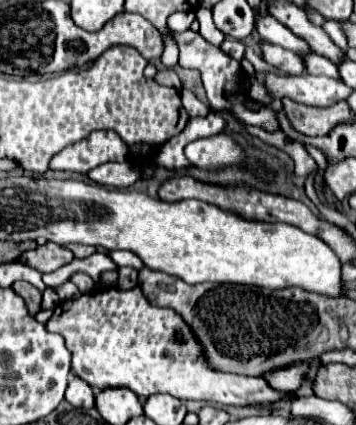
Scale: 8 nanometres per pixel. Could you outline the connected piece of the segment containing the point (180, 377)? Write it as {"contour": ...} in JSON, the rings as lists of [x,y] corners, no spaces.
{"contour":[[[108,286],[92,294],[86,292],[76,300],[64,300],[54,308],[46,328],[64,336],[72,352],[74,374],[84,378],[94,390],[124,386],[144,398],[162,392],[180,400],[204,400],[232,406],[270,404],[296,398],[294,392],[272,388],[264,376],[226,374],[210,368],[198,336],[184,318],[172,308],[150,306],[140,286],[130,290]]]}

